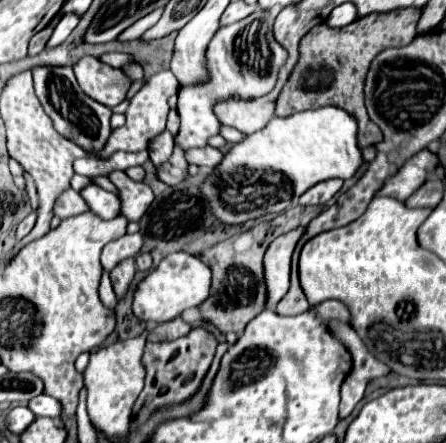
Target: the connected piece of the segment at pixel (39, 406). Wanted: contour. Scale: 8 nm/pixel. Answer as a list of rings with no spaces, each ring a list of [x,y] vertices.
[[[35,396],[33,400],[29,400],[27,408],[35,414],[35,416],[49,416],[49,418],[57,418],[61,416],[61,404],[57,400],[53,400],[51,396]]]

